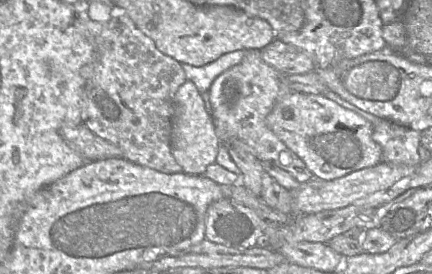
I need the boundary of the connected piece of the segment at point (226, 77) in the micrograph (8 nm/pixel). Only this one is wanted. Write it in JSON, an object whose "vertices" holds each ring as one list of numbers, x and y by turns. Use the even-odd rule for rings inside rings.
{"vertices":[[247,50,242,61,220,74,211,84,208,93,211,117,220,145,234,139,243,141,259,161,270,161,285,170,300,184,313,179,305,163,269,129,266,118,274,105,285,95,294,93,284,84,284,75,266,64,260,50]]}

